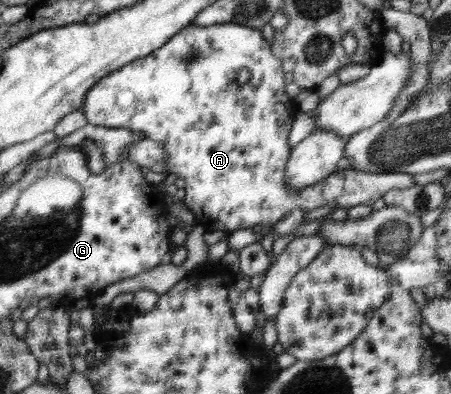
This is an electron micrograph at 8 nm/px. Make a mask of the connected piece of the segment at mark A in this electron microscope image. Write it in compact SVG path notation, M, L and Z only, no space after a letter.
M247 24L188 25L152 54L108 74L93 86L84 98L82 111L88 124L143 131L146 137L161 141L167 155L164 167L184 179L181 199L194 215L194 224L202 225L206 232L269 229L295 209L311 211L328 203L334 203L334 210L372 205L391 189L415 185L410 174L336 169L314 187L287 187L286 167L292 151L287 139L300 110L284 91L282 61L272 55L273 51L259 28Z

